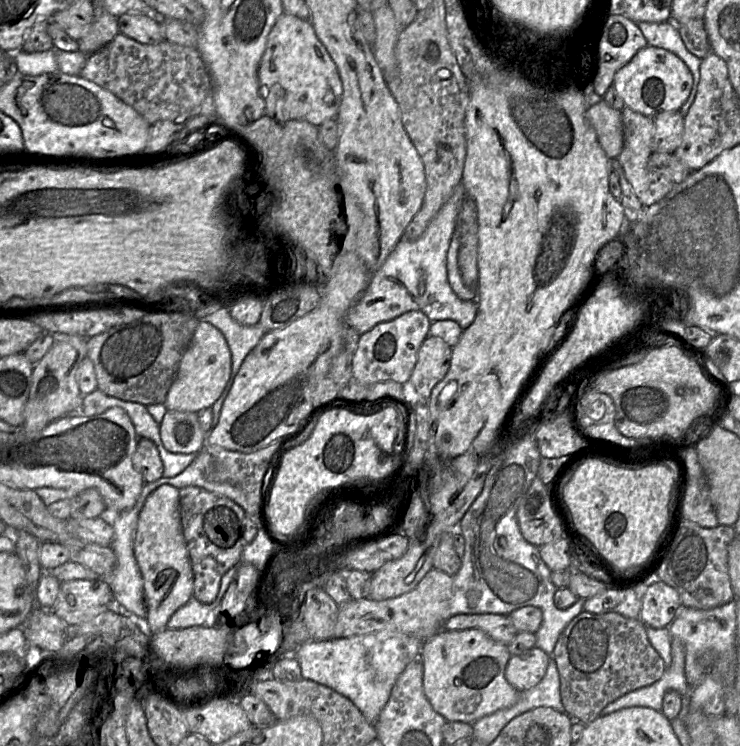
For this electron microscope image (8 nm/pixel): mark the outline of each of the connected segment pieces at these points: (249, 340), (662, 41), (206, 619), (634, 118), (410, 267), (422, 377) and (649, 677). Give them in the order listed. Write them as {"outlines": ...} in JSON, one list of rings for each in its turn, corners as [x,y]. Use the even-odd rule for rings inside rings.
{"outlines":[[[[221,302],[218,310],[209,314],[204,322],[216,327],[224,335],[231,353],[231,373],[229,380],[234,379],[248,353],[262,338],[265,329],[259,324],[243,325],[234,320],[229,312],[229,302]]],[[[673,21],[660,23],[638,22],[639,29],[647,40],[648,45],[666,49],[676,54],[690,69],[693,76],[693,86],[686,102],[680,108],[680,113],[687,115],[698,91],[700,81],[700,64],[702,59],[692,54],[686,48]]],[[[239,564],[231,567],[221,578],[218,594],[210,604],[204,604],[192,596],[186,604],[169,618],[167,629],[183,629],[193,626],[215,626],[219,623],[219,606],[234,578]]],[[[625,106],[621,112],[624,126],[624,145],[617,159],[612,161],[617,161],[617,165],[624,170],[625,176],[632,186],[635,195],[639,198],[644,207],[648,207],[666,196],[675,183],[664,175],[648,170],[648,160],[653,153],[653,117],[645,116],[627,106]]],[[[460,182],[418,239],[398,241],[361,298],[346,313],[346,327],[352,327],[362,335],[376,324],[392,320],[408,311],[420,311],[431,322],[453,320],[463,330],[472,324],[478,312],[476,290],[467,286],[458,266],[460,244],[456,224],[464,197],[465,191]],[[419,281],[425,283],[422,294],[418,290]]],[[[428,335],[417,355],[409,381],[419,400],[429,400],[431,392],[447,374],[452,357],[452,347],[443,339]]],[[[582,611],[561,632],[552,659],[560,677],[560,696],[565,712],[583,724],[594,721],[608,704],[622,696],[657,682],[666,670],[663,659],[648,639],[646,625],[640,619],[627,618],[615,612],[593,614]]]]}

